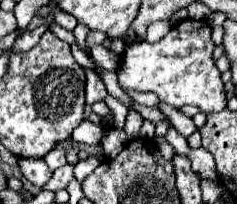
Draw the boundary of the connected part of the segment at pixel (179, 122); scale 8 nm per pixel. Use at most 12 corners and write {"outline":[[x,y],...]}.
{"outline":[[160,102],[158,108],[168,115],[180,135],[190,137],[196,125],[178,109]]}

